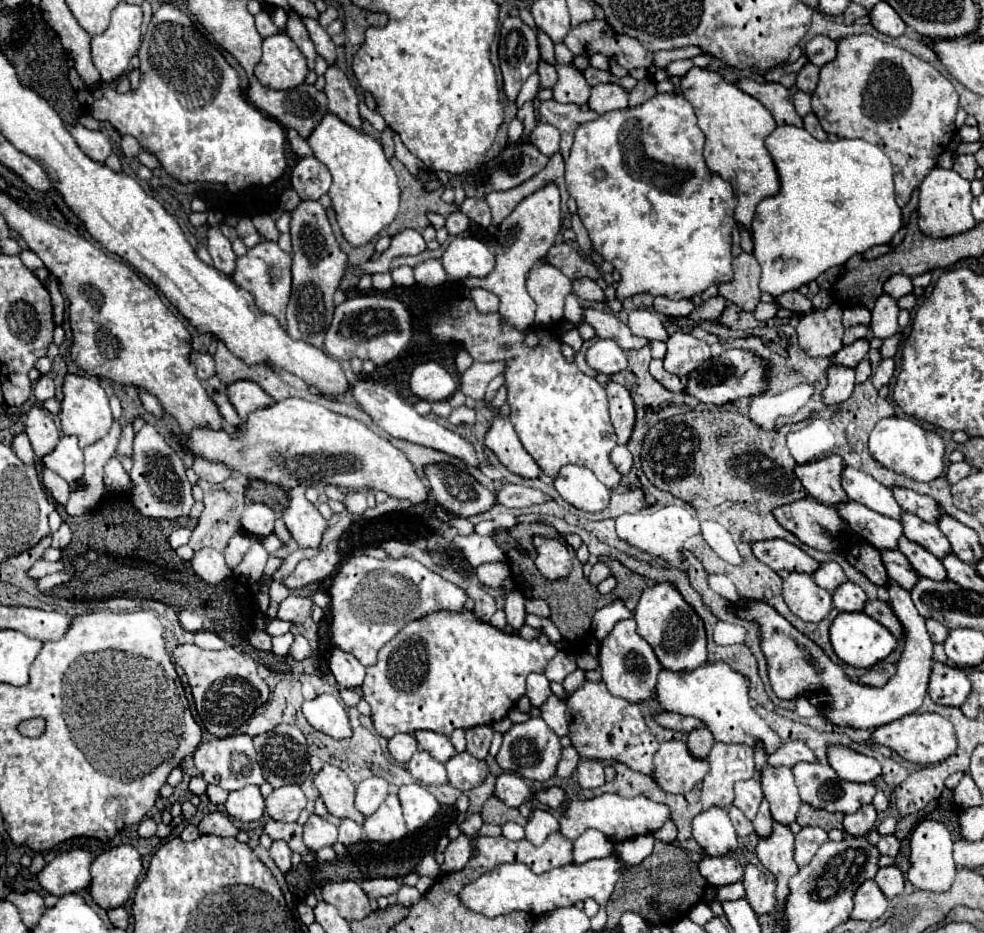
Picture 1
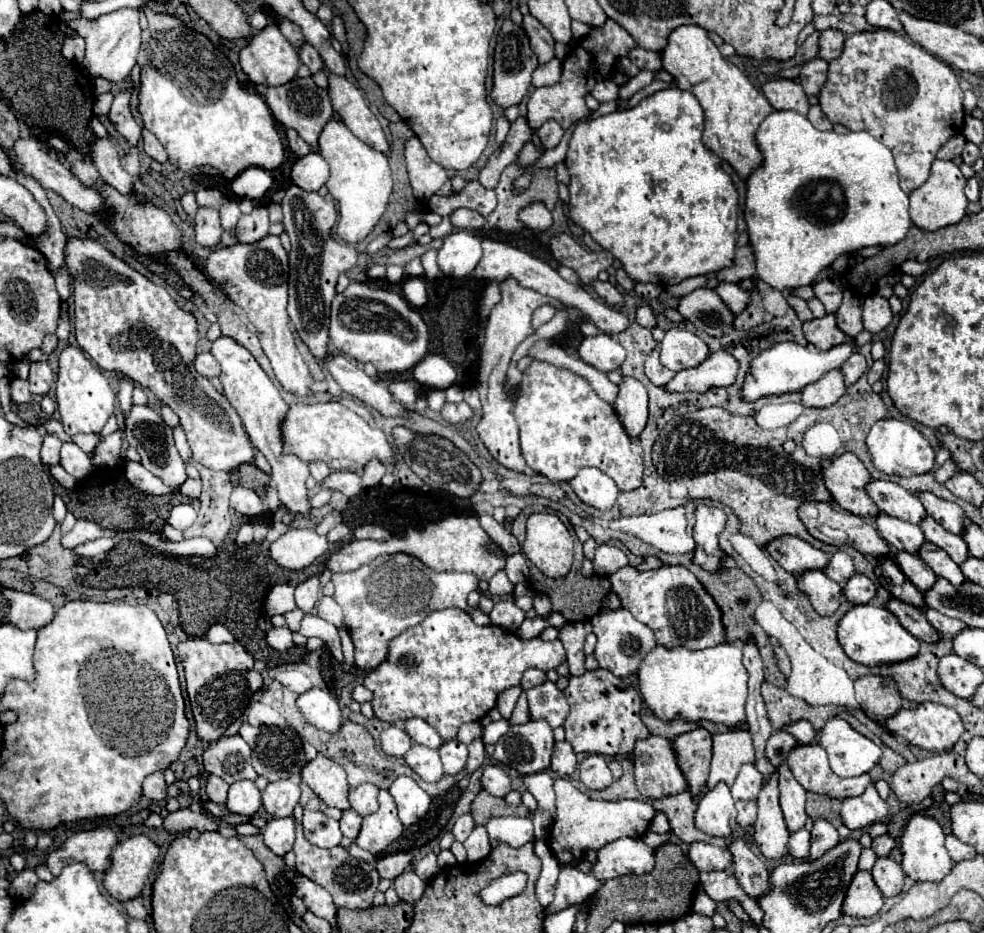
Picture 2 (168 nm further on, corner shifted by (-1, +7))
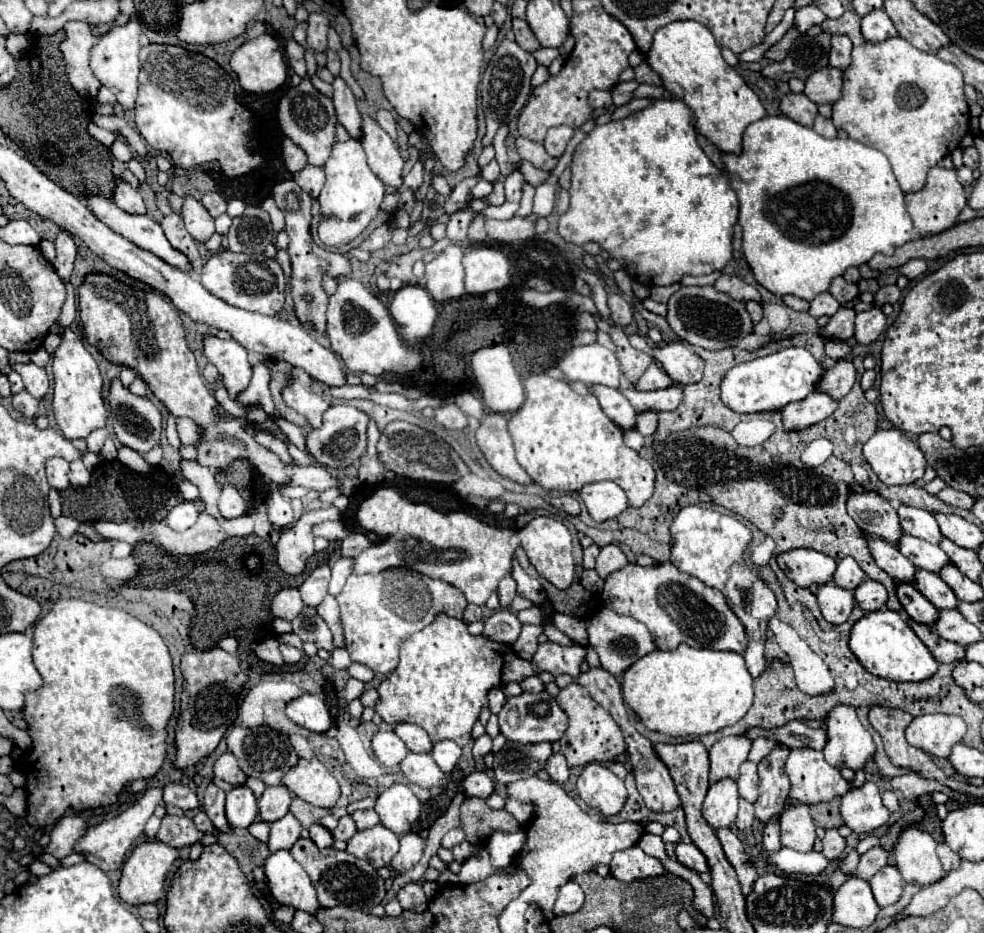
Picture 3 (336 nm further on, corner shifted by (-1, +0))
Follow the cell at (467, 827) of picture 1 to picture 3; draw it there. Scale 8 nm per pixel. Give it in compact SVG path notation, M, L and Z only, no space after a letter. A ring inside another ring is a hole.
M452 829L452 831L448 831L448 833L444 835L442 847L444 847L444 849L452 849L454 845L458 845L458 843L462 843L462 841L464 841L464 831L462 831L462 829Z

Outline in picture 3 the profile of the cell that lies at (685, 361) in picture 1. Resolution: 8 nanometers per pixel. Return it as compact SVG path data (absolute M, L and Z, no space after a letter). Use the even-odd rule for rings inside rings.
M674 341L666 347L654 349L654 357L662 363L664 371L676 383L688 385L688 383L698 383L702 379L704 361L690 349L688 343Z

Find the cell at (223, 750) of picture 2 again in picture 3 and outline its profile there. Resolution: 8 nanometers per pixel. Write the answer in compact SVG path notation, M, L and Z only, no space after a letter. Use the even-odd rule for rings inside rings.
M228 751L218 757L218 761L214 765L214 777L228 781L232 785L242 785L246 781L246 775L240 771L240 767L236 763L236 757Z

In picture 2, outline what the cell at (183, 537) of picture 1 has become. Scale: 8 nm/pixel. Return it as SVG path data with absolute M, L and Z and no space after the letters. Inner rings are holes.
M180 504L172 508L168 524L178 530L186 530L194 520L196 520L196 510L190 504Z

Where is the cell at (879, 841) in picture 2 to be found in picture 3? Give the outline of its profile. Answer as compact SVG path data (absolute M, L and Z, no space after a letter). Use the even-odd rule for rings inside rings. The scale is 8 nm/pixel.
M874 847L860 857L860 863L858 863L854 875L868 881L874 873L878 873L886 865L886 859L888 859L888 853L882 847Z

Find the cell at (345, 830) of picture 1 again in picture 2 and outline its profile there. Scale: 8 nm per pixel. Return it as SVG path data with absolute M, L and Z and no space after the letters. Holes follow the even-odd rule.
M344 810L342 812L342 818L340 818L340 830L346 838L354 840L360 832L360 826L362 826L362 818L354 812L354 810Z

